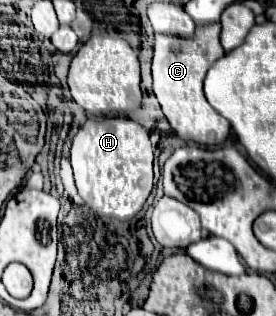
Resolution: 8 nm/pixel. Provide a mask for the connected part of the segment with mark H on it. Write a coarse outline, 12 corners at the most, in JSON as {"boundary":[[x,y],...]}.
{"boundary":[[89,118],[73,138],[77,190],[131,220],[154,187],[147,130]]}

